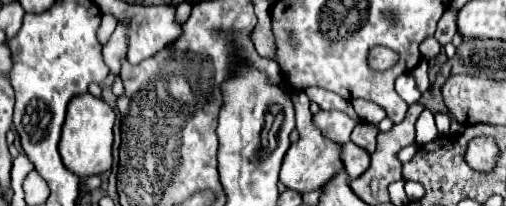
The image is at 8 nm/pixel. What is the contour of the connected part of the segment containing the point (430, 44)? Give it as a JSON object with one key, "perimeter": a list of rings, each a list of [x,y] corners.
{"perimeter":[[[430,36],[430,38],[426,38],[422,44],[420,44],[420,52],[422,52],[422,56],[426,58],[426,60],[430,60],[430,58],[434,58],[438,52],[440,52],[440,42],[434,38],[434,36]]]}

